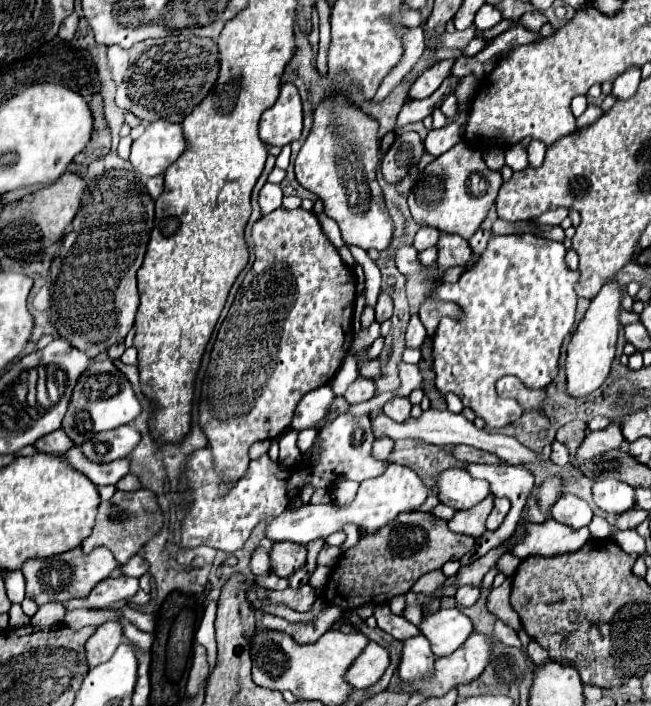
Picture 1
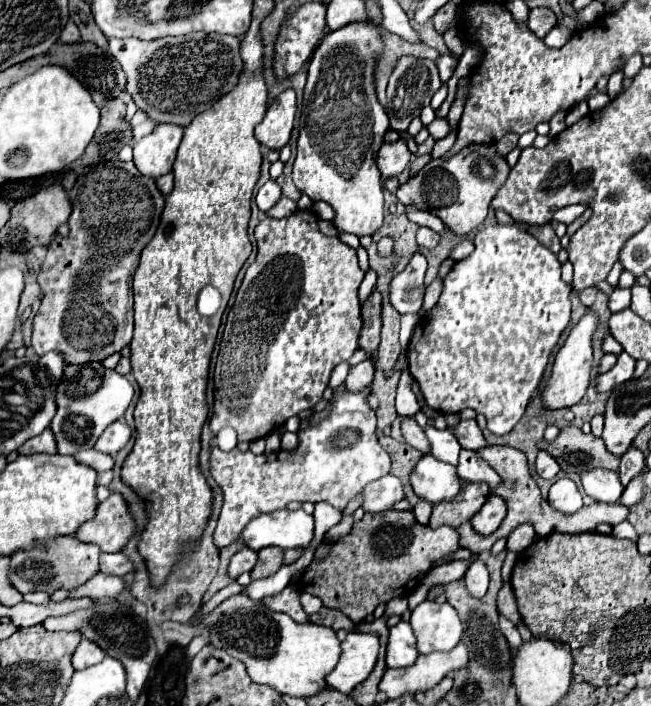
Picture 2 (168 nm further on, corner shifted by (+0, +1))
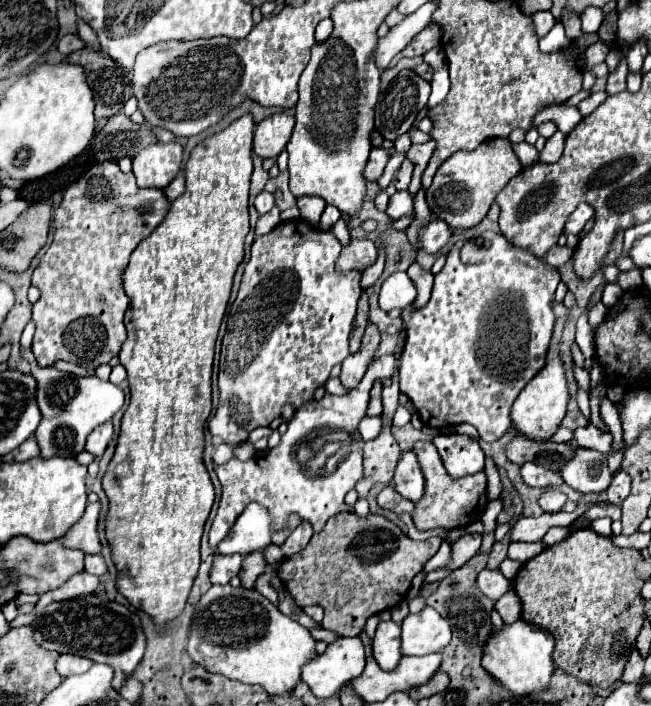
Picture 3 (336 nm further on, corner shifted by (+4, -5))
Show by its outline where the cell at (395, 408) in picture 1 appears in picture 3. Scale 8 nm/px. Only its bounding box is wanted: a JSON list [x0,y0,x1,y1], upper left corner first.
[413,441,487,531]

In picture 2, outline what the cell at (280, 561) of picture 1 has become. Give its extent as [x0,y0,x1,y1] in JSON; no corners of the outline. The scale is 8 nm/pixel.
[251,547,283,579]

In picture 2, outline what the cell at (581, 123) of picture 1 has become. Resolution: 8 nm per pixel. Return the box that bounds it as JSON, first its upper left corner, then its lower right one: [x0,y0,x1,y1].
[587,93,611,111]

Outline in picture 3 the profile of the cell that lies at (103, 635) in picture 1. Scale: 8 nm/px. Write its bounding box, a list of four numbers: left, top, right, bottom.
[55,655,93,677]

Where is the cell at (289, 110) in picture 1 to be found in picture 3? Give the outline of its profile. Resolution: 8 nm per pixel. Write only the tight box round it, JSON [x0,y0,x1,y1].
[253,113,295,159]

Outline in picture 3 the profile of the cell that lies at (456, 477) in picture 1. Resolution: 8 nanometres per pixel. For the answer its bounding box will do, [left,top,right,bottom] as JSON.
[393,451,425,503]

